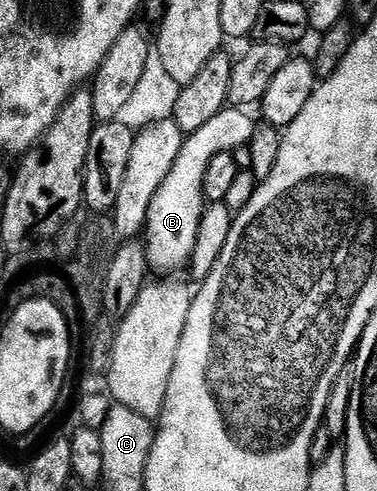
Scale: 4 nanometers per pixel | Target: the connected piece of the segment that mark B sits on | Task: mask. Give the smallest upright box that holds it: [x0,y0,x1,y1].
[145,105,257,272]

